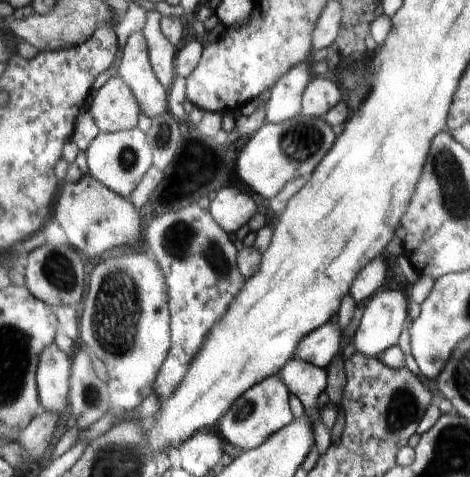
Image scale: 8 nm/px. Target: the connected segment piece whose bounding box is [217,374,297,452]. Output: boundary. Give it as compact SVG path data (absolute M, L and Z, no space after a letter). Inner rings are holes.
M281 374L257 384L255 388L251 388L249 392L245 392L243 398L237 400L237 404L233 404L233 408L227 412L227 416L217 424L217 432L221 434L221 438L229 444L233 444L235 448L247 452L247 450L257 450L261 448L271 436L275 436L277 432L281 432L285 426L293 424L297 418L291 412L289 406L289 398L291 398L291 390L285 384L285 380L281 378Z

